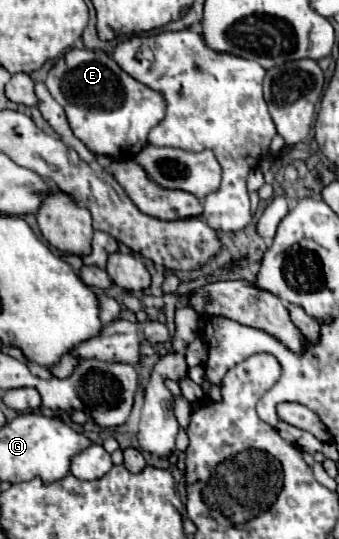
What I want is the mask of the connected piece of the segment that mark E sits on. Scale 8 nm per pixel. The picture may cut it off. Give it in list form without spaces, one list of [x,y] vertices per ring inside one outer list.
[[[66,52],[48,72],[46,88],[66,110],[74,136],[80,138],[90,152],[104,154],[112,160],[134,158],[148,144],[148,132],[166,116],[164,94],[126,74],[104,52]]]

